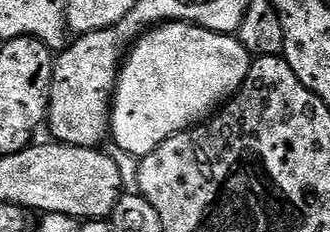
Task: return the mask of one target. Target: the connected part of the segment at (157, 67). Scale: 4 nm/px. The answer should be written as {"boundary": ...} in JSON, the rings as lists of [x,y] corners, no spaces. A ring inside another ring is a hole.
{"boundary":[[[169,21],[148,29],[131,46],[120,68],[111,106],[110,140],[115,140],[116,147],[134,159],[148,157],[161,143],[208,120],[217,107],[234,97],[245,83],[252,60],[247,48],[234,36],[188,25],[186,21]]]}

